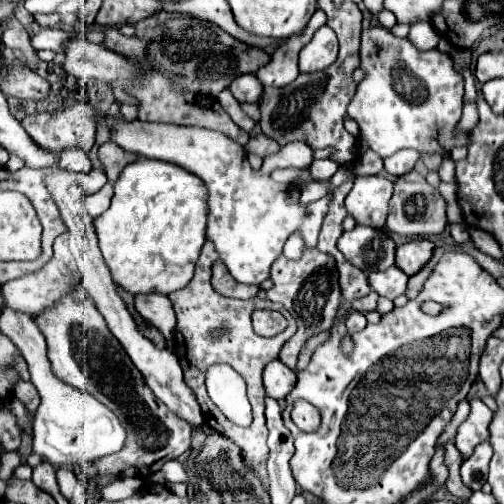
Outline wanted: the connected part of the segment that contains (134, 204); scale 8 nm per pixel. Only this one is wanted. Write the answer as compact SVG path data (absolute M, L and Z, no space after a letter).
M139 157L135 163L127 165L115 181L111 207L93 221L99 237L99 247L103 251L105 263L113 273L115 283L131 295L147 291L169 295L177 289L183 289L193 277L197 257L205 243L207 211L207 187L203 185L203 181L199 181L199 177L191 175L183 167L145 157Z

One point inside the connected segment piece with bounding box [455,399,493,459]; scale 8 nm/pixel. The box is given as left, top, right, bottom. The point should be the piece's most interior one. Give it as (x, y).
(475, 428)

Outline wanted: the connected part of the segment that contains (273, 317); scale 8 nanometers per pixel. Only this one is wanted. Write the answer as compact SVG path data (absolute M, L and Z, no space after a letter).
M255 311L253 313L253 329L255 333L261 333L263 337L281 333L285 327L287 327L287 321L277 311Z

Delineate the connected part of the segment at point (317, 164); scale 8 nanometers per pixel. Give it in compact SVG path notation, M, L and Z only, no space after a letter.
M330 159L314 160L310 166L311 181L329 180L338 169L338 164Z

